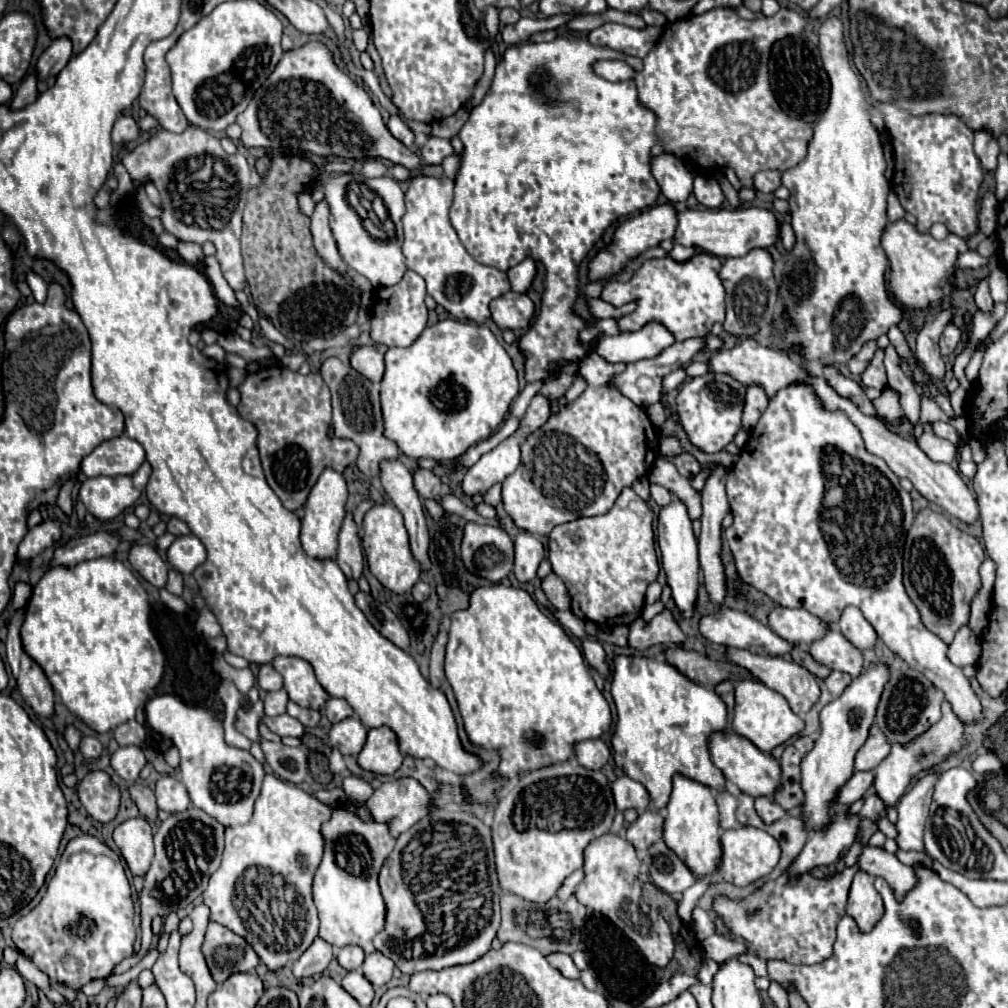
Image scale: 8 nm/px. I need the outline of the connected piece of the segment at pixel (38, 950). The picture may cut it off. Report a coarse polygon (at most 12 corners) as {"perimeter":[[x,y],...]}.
{"perimeter":[[98,838],[66,844],[12,940],[80,990],[132,956],[132,890]]}

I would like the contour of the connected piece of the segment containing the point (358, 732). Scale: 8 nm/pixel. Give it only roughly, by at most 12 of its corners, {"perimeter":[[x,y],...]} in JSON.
{"perimeter":[[356,716],[332,726],[330,746],[356,756],[366,726]]}

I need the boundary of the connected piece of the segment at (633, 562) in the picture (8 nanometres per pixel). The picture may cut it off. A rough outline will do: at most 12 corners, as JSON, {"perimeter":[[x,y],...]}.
{"perimeter":[[652,508],[558,524],[548,560],[570,610],[628,626],[658,578]]}

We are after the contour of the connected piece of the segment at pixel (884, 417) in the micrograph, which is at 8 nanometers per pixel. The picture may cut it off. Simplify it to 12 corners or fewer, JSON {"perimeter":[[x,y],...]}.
{"perimeter":[[890,386],[872,400],[876,416],[886,426],[900,426],[904,410]]}

